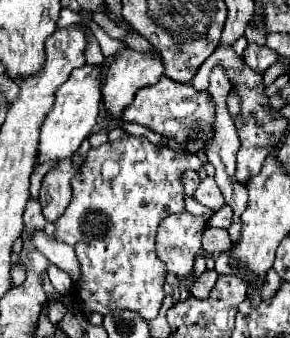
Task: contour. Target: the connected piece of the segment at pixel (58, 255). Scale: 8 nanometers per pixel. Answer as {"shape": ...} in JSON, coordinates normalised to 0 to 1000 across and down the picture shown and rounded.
{"shape":[[[128,680],[114,692],[114,722],[134,746],[148,746],[176,769],[176,781],[190,781],[203,799],[231,805],[259,834],[279,828],[279,787],[266,775],[252,728],[231,728],[224,716],[183,710],[148,680]]]}

